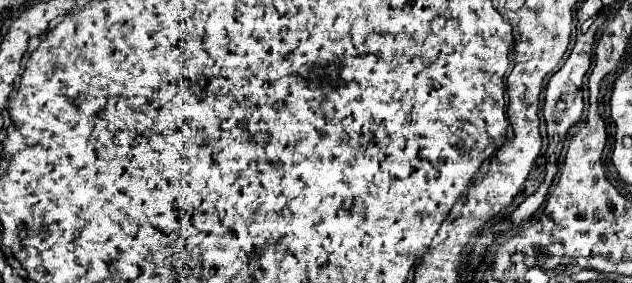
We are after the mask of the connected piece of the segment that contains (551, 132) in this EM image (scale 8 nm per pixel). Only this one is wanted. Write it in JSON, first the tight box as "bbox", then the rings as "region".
{"bbox":[509,21,598,225],"region":[[[594,21],[587,32],[583,33],[577,29],[577,36],[575,44],[571,50],[567,61],[563,63],[563,67],[549,79],[547,83],[547,91],[545,91],[545,107],[543,107],[543,117],[545,117],[545,123],[547,123],[547,137],[549,140],[547,149],[547,163],[546,174],[542,184],[537,191],[528,196],[516,209],[513,211],[509,219],[513,219],[517,225],[521,221],[527,221],[529,217],[527,215],[533,215],[546,199],[549,188],[552,184],[554,177],[557,174],[557,157],[561,153],[563,147],[563,141],[571,129],[571,125],[575,125],[581,115],[583,115],[583,77],[585,73],[589,71],[589,65],[592,62],[592,49],[595,44],[595,34],[597,31],[598,21]]]}

